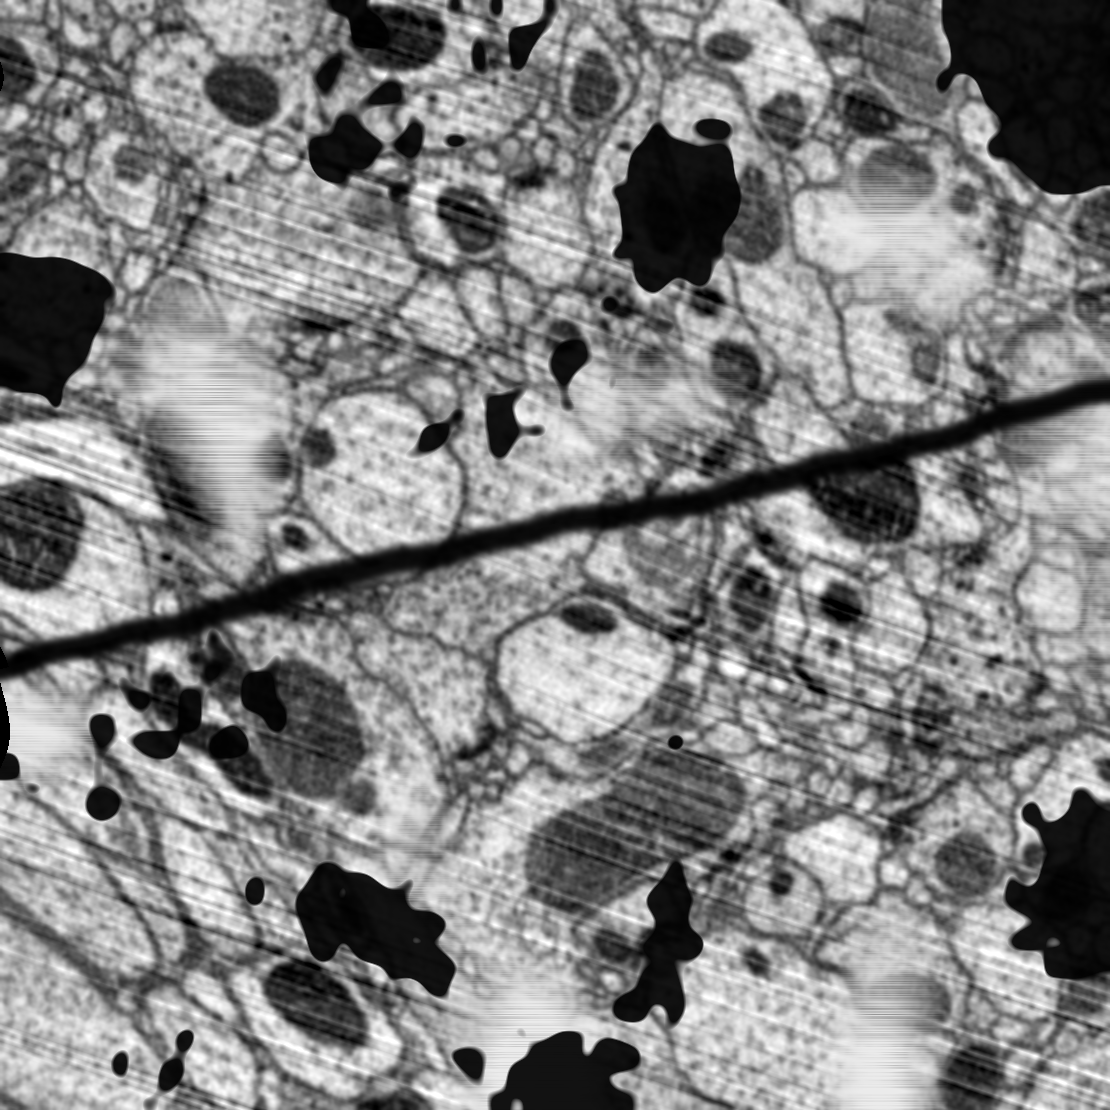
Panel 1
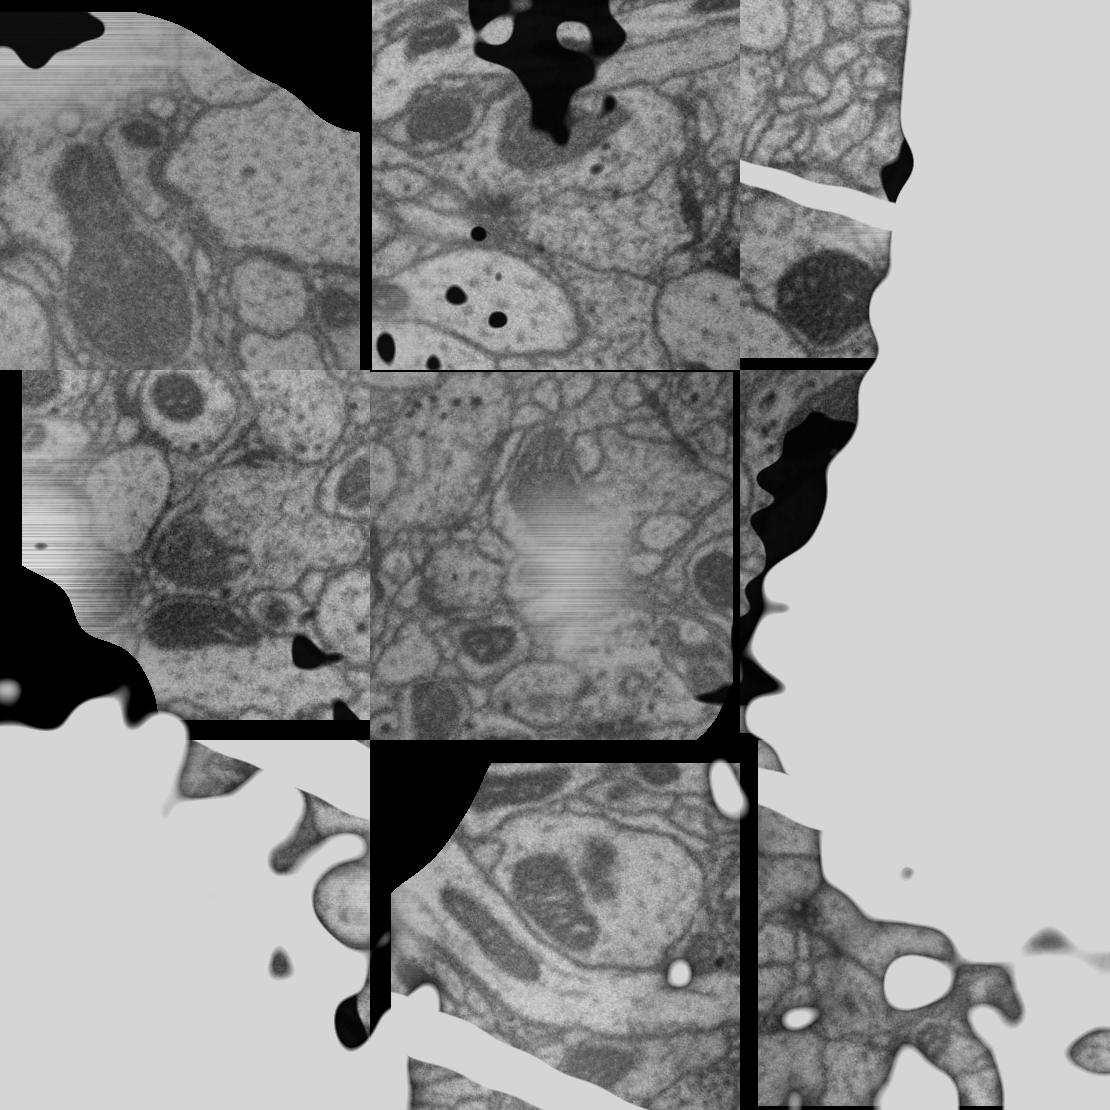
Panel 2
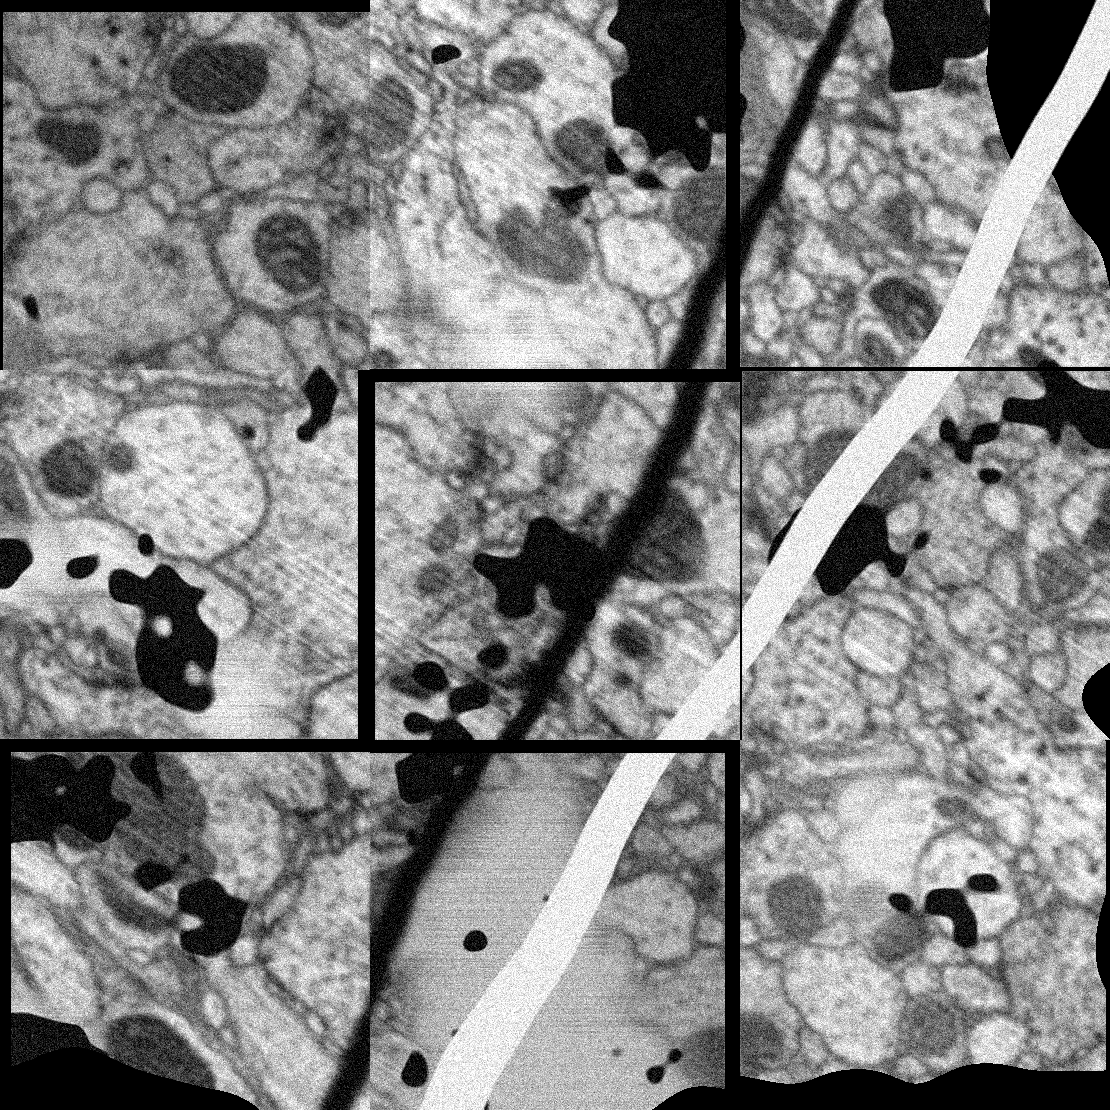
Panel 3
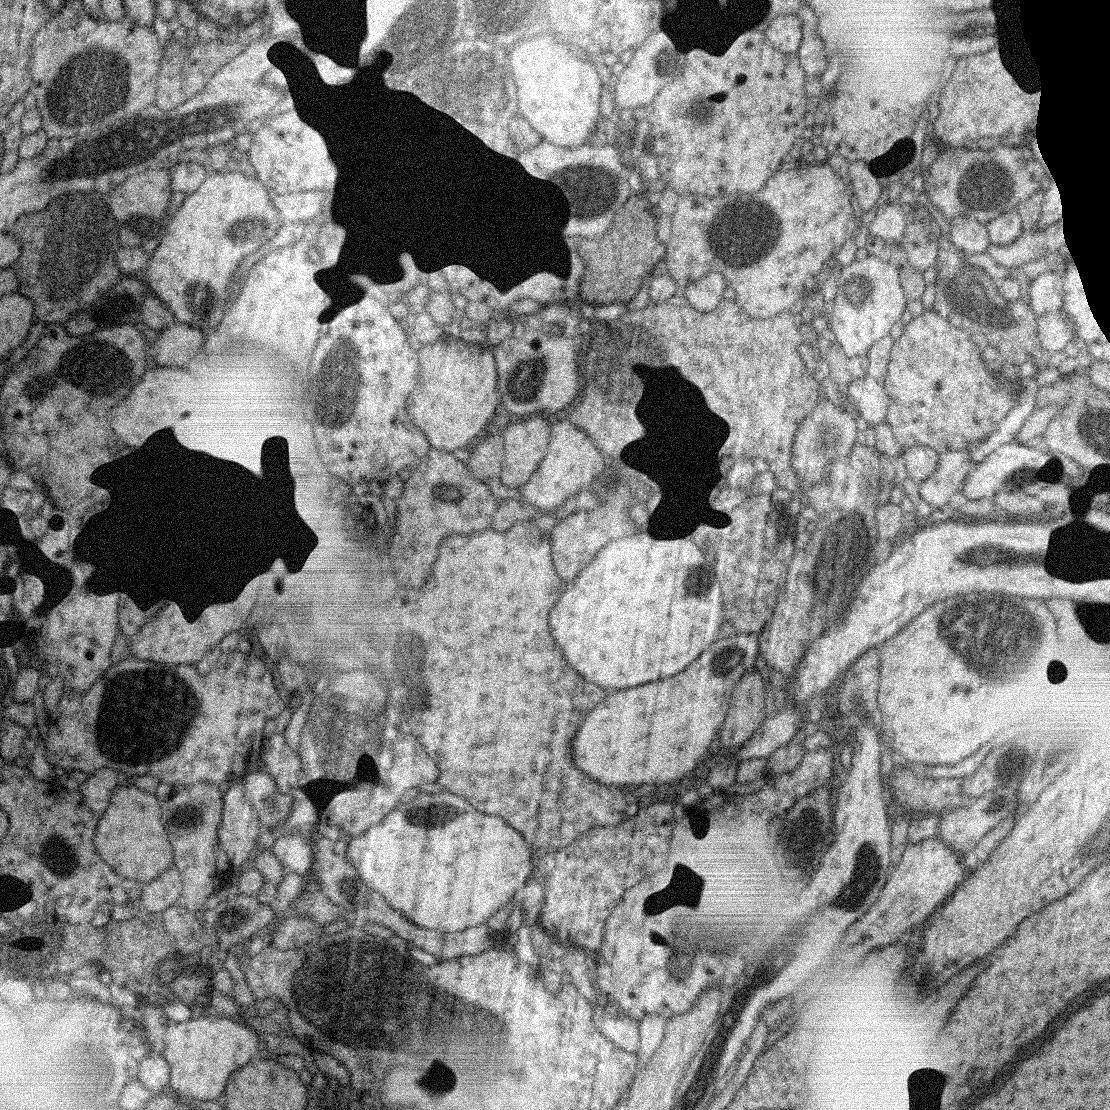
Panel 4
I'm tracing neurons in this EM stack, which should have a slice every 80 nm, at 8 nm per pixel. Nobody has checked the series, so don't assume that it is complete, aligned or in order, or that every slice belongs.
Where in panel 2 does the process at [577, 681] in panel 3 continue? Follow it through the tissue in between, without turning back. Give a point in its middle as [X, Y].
[833, 139]

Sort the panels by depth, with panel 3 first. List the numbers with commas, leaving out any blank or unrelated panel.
3, 1, 4, 2

